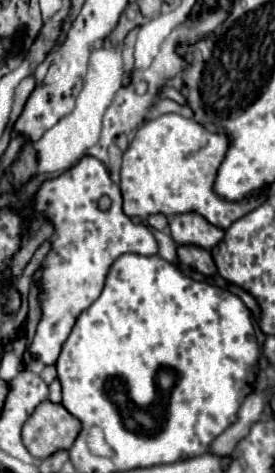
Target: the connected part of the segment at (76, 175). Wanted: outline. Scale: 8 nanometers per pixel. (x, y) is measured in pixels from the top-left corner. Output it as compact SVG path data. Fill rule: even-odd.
M83 157L75 167L61 173L57 179L45 181L37 195L37 209L45 217L51 217L59 235L45 259L45 293L41 295L43 317L31 343L33 357L45 365L51 365L57 361L77 315L87 309L103 291L107 273L115 259L125 253L155 255L157 241L145 225L133 223L123 213L121 191L111 181L105 165L95 157ZM99 195L107 195L111 199L109 211L97 209Z

